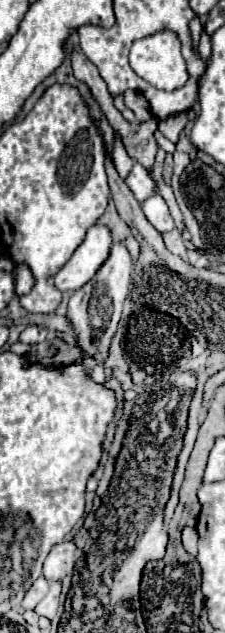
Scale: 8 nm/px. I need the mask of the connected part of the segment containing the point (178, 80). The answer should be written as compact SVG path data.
M169 30L137 40L131 48L129 62L135 74L155 88L173 90L183 86L189 78L179 50L179 40Z

